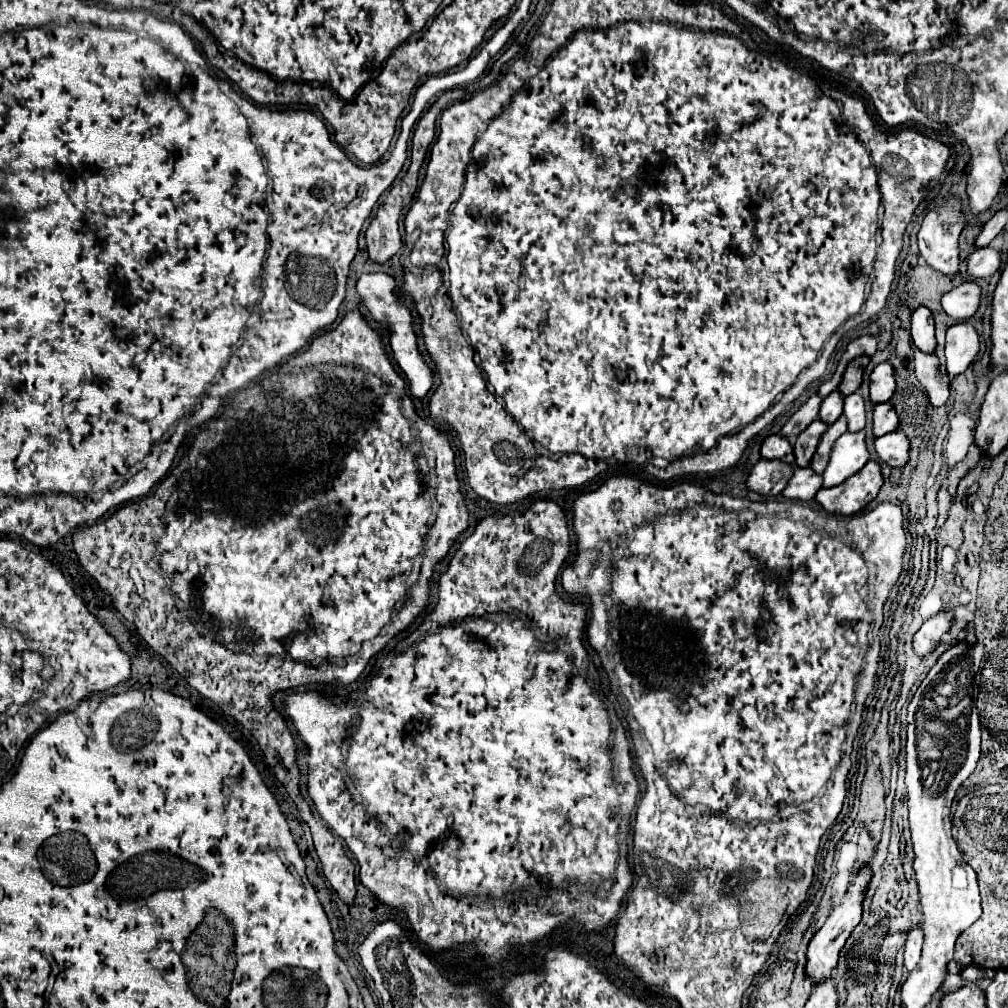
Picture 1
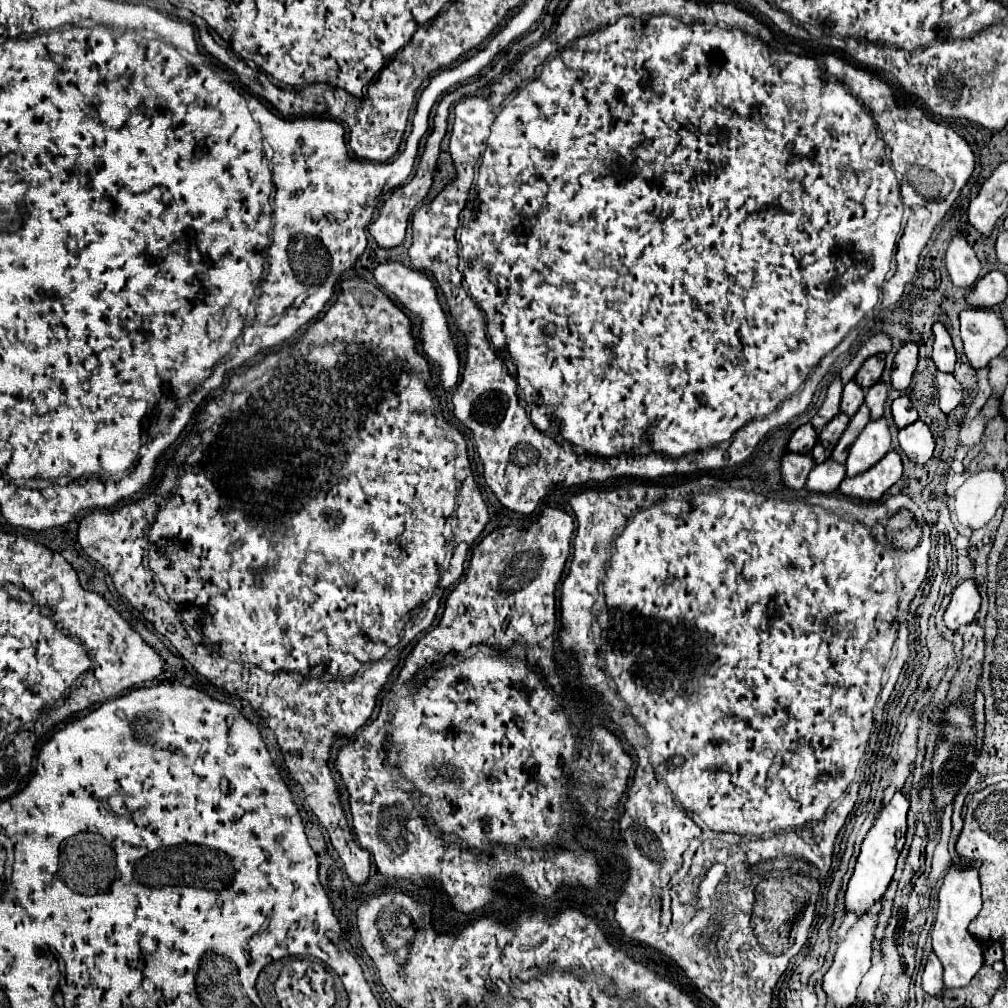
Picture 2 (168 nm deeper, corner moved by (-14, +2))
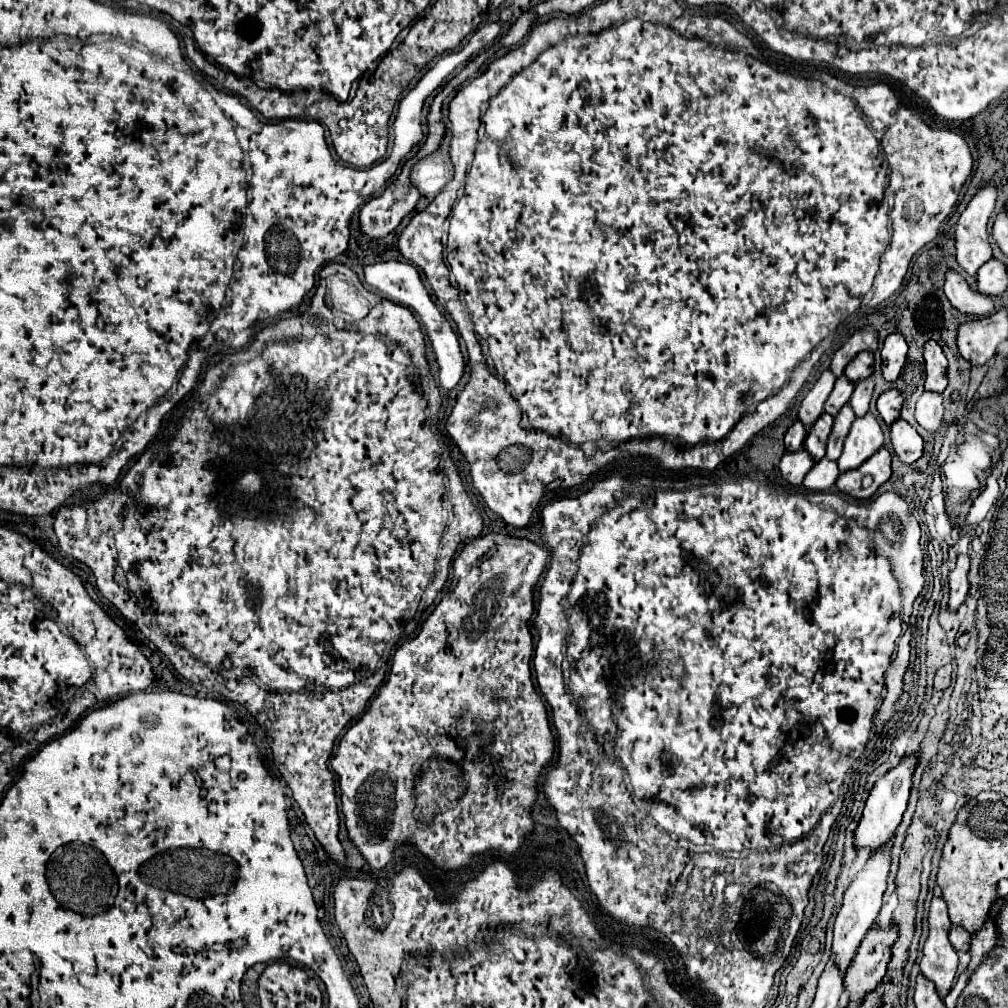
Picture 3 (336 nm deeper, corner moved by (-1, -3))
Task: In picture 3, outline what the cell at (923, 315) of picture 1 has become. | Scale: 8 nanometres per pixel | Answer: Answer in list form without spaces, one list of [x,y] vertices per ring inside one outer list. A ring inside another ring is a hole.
[[[926,341],[924,345],[924,359],[926,359],[926,391],[942,393],[946,389],[946,357],[942,347],[936,341]]]

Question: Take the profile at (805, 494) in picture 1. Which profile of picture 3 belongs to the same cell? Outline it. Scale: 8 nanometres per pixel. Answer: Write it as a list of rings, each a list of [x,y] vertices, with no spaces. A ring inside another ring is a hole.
[[[822,459],[818,463],[814,463],[814,467],[806,473],[802,485],[810,491],[830,491],[832,485],[836,483],[840,471],[838,471],[838,465],[836,461],[830,461],[830,459]]]

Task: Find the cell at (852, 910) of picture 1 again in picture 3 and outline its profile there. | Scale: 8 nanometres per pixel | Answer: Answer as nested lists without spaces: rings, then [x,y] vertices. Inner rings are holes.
[[[910,755],[906,757],[904,761],[900,761],[894,769],[890,769],[876,785],[874,789],[870,791],[868,795],[868,801],[866,801],[866,807],[864,807],[864,813],[862,813],[862,819],[856,827],[856,833],[854,833],[854,849],[856,851],[862,851],[862,849],[868,849],[868,853],[876,853],[878,849],[886,847],[900,821],[902,821],[902,815],[906,811],[906,803],[908,803],[908,795],[910,795],[910,785],[912,785],[912,771],[918,763],[918,755]]]

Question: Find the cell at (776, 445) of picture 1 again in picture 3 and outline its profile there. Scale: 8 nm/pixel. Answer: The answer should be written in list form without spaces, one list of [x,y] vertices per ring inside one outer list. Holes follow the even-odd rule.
[[[796,421],[788,431],[786,431],[786,437],[784,437],[784,443],[786,443],[786,451],[800,451],[802,445],[804,445],[804,439],[806,439],[806,427]]]

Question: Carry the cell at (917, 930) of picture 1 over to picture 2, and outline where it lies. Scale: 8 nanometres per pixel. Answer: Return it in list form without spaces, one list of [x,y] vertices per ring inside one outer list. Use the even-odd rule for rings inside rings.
[[[935,954],[929,956],[925,972],[923,972],[923,990],[931,996],[943,996],[945,984],[943,984],[943,966]]]

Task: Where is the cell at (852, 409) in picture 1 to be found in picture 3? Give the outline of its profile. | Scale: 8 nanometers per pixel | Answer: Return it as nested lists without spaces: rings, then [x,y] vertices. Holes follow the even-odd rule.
[[[872,377],[856,383],[856,389],[854,389],[852,399],[850,399],[850,407],[854,409],[856,417],[864,417],[868,413],[868,405],[870,405],[870,399],[872,399],[872,389],[874,389],[874,379]]]

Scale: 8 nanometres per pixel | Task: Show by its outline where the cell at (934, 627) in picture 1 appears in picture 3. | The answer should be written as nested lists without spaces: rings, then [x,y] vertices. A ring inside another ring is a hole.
[[[958,555],[956,569],[950,573],[950,599],[948,599],[948,609],[956,611],[968,595],[968,567],[970,567],[970,557],[968,555]]]

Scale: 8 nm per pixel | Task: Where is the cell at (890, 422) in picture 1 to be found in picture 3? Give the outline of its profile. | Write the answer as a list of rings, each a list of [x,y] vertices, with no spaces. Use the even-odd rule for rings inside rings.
[[[890,389],[878,397],[878,413],[884,419],[886,425],[892,425],[896,419],[900,419],[902,409],[902,395],[896,389]]]

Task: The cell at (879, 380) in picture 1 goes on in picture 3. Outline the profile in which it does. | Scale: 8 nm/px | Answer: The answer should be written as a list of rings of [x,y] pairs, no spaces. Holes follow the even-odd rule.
[[[900,333],[888,335],[884,339],[884,345],[882,345],[882,377],[888,383],[898,379],[900,369],[906,363],[906,353],[908,353],[908,345]]]

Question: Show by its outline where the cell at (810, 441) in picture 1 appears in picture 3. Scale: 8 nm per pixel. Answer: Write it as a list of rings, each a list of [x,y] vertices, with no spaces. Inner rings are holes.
[[[822,413],[818,417],[818,421],[812,425],[808,437],[806,437],[806,445],[804,449],[810,453],[810,457],[814,461],[820,461],[824,457],[824,451],[826,451],[826,441],[828,441],[828,435],[832,431],[832,417],[828,413]]]

